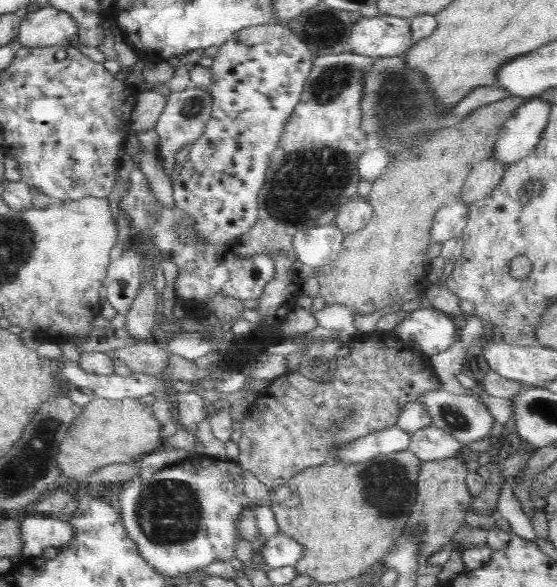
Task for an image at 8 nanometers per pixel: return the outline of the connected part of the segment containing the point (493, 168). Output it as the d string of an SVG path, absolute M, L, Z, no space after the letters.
M492 156L477 162L468 174L458 199L471 205L475 200L489 195L501 182L506 169L502 161L496 161L496 157Z

